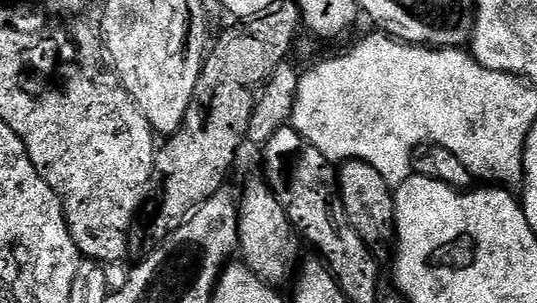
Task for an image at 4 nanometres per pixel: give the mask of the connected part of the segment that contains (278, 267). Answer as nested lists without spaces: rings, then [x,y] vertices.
[[[265,178],[250,179],[246,183],[246,188],[241,188],[238,239],[241,254],[246,254],[244,256],[246,266],[252,268],[267,283],[279,285],[278,283],[284,282],[285,279],[295,278],[304,259],[304,254],[302,255],[304,243],[298,228],[288,217],[284,205],[278,200]]]

